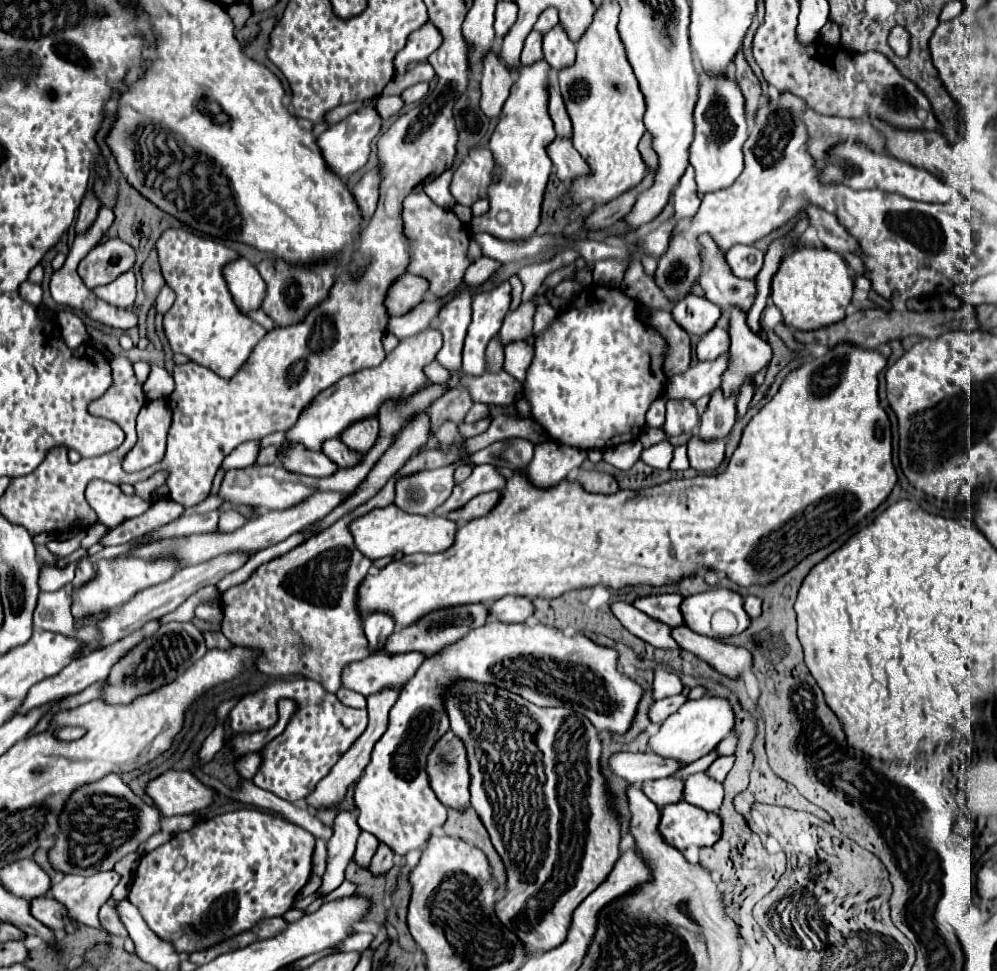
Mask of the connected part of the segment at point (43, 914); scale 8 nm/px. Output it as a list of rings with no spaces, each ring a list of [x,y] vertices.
[[[51,895],[33,899],[31,913],[33,917],[37,917],[37,921],[41,921],[43,925],[49,925],[49,929],[53,929],[55,933],[63,933],[65,925],[71,923],[71,919],[67,917],[67,911]]]

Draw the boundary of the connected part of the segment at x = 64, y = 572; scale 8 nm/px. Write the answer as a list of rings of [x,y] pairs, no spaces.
[[[81,559],[72,562],[65,569],[57,569],[54,566],[45,565],[40,569],[39,587],[41,591],[53,592],[71,583],[75,577],[77,563]]]

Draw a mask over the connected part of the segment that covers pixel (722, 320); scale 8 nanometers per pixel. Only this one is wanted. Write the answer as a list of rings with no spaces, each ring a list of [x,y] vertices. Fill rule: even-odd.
[[[703,235],[699,239],[699,243],[705,249],[705,271],[699,279],[701,287],[705,289],[705,297],[711,303],[717,303],[717,307],[721,309],[721,317],[719,317],[719,325],[729,329],[729,313],[733,307],[739,307],[741,311],[749,311],[749,307],[755,301],[757,295],[757,285],[755,279],[737,279],[729,265],[725,263],[723,253],[715,247],[715,243]]]

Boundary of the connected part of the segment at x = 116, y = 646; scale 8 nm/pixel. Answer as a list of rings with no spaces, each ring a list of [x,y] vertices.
[[[151,621],[151,623],[147,623],[143,629],[139,629],[139,631],[131,633],[129,637],[125,637],[125,639],[121,639],[121,641],[117,641],[117,643],[113,643],[113,645],[109,645],[109,647],[101,649],[101,651],[89,653],[89,655],[87,655],[87,657],[83,657],[83,659],[71,661],[71,663],[69,663],[61,673],[57,673],[57,675],[53,675],[53,677],[49,677],[49,679],[45,679],[45,681],[37,683],[37,685],[33,685],[33,689],[29,689],[29,693],[27,693],[27,697],[25,697],[25,705],[21,705],[21,709],[17,709],[17,713],[15,713],[15,715],[27,713],[29,709],[35,709],[37,705],[45,705],[45,701],[59,701],[59,699],[63,699],[63,697],[75,695],[75,693],[83,691],[85,687],[89,687],[89,685],[93,685],[93,683],[101,681],[101,679],[105,679],[105,677],[109,675],[109,669],[111,669],[111,667],[113,667],[113,665],[115,665],[123,655],[127,655],[127,653],[129,653],[129,649],[131,649],[131,647],[135,647],[143,637],[153,635],[153,633],[157,631],[157,627],[159,627],[159,621]]]

